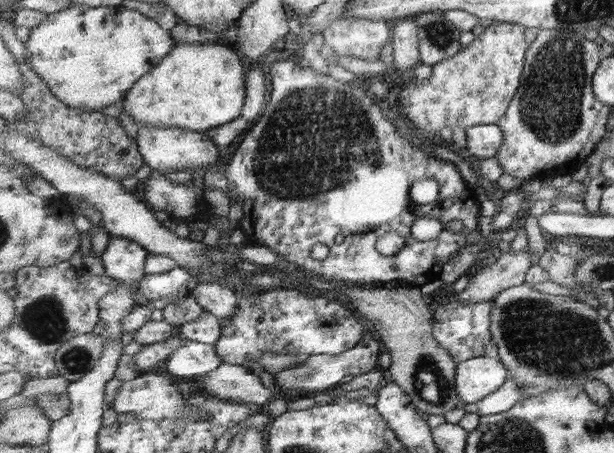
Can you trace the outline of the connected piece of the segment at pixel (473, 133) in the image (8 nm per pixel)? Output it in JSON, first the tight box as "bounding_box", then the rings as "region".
{"bounding_box":[465,124,505,159],"region":[[[498,124],[470,126],[465,133],[467,155],[478,159],[497,158],[505,138]]]}

